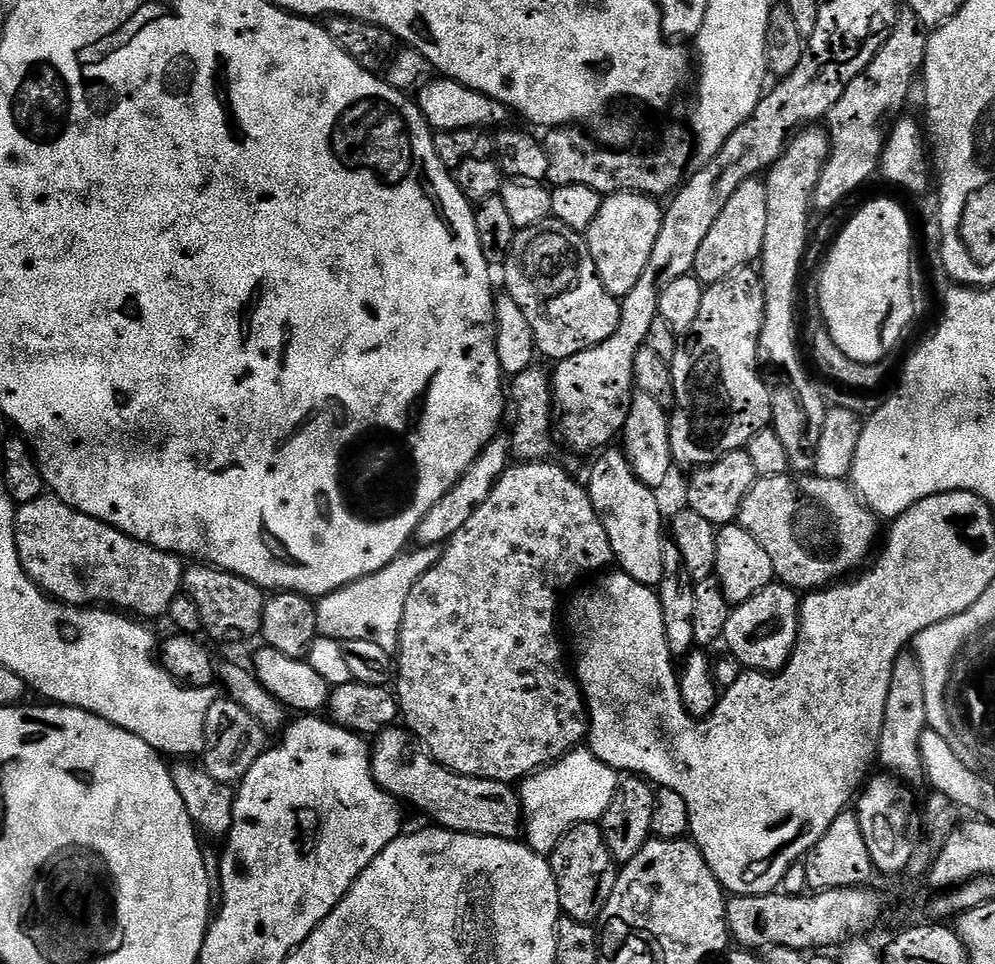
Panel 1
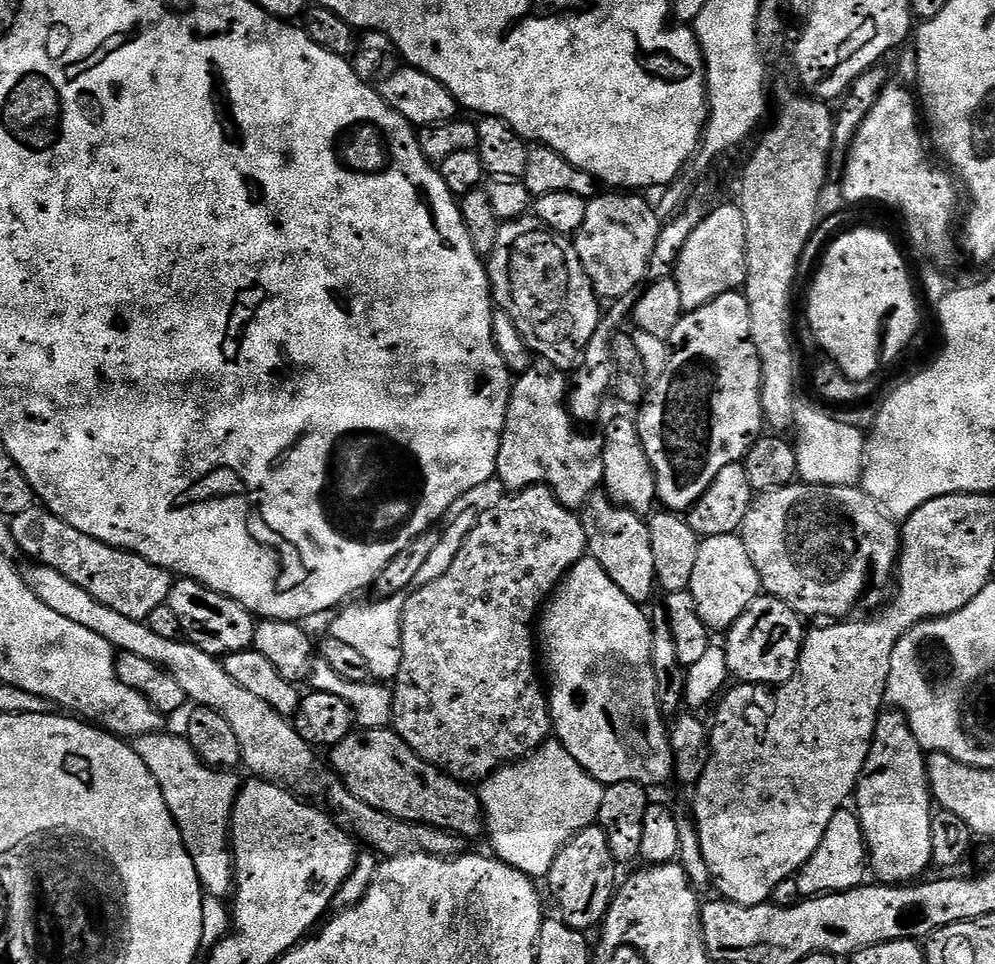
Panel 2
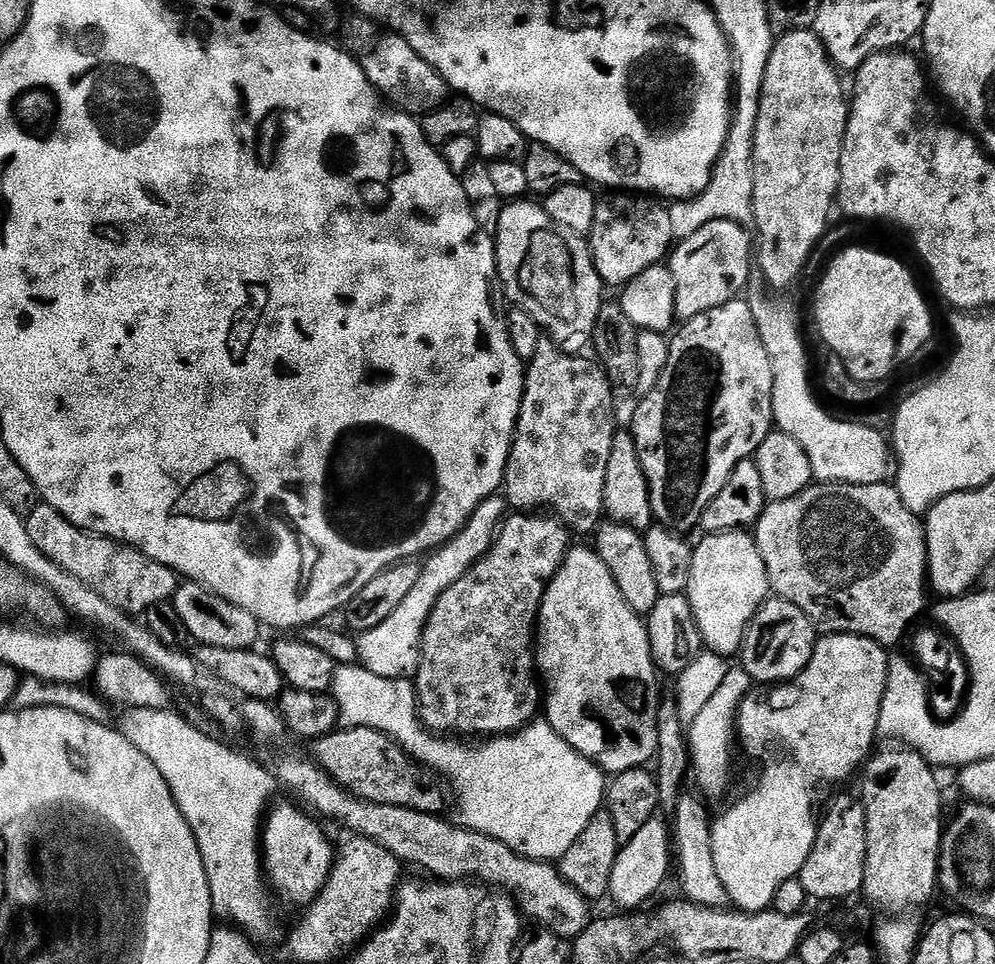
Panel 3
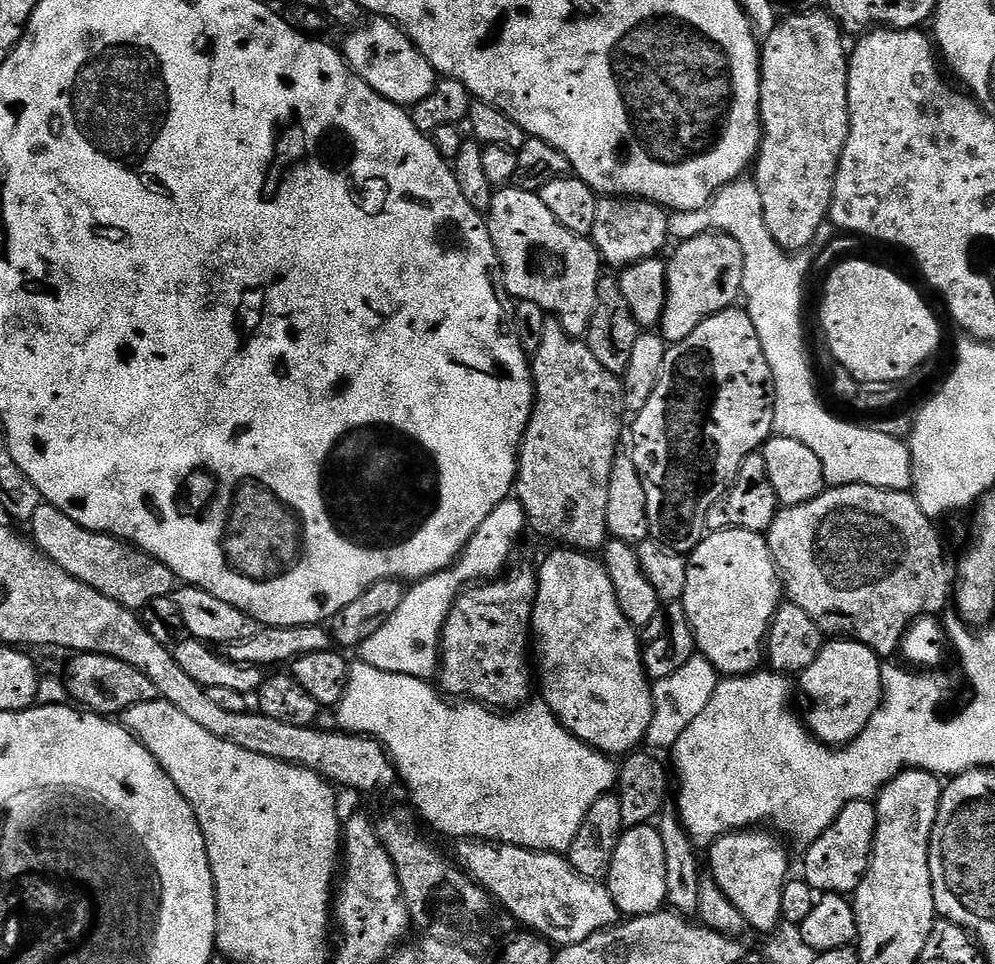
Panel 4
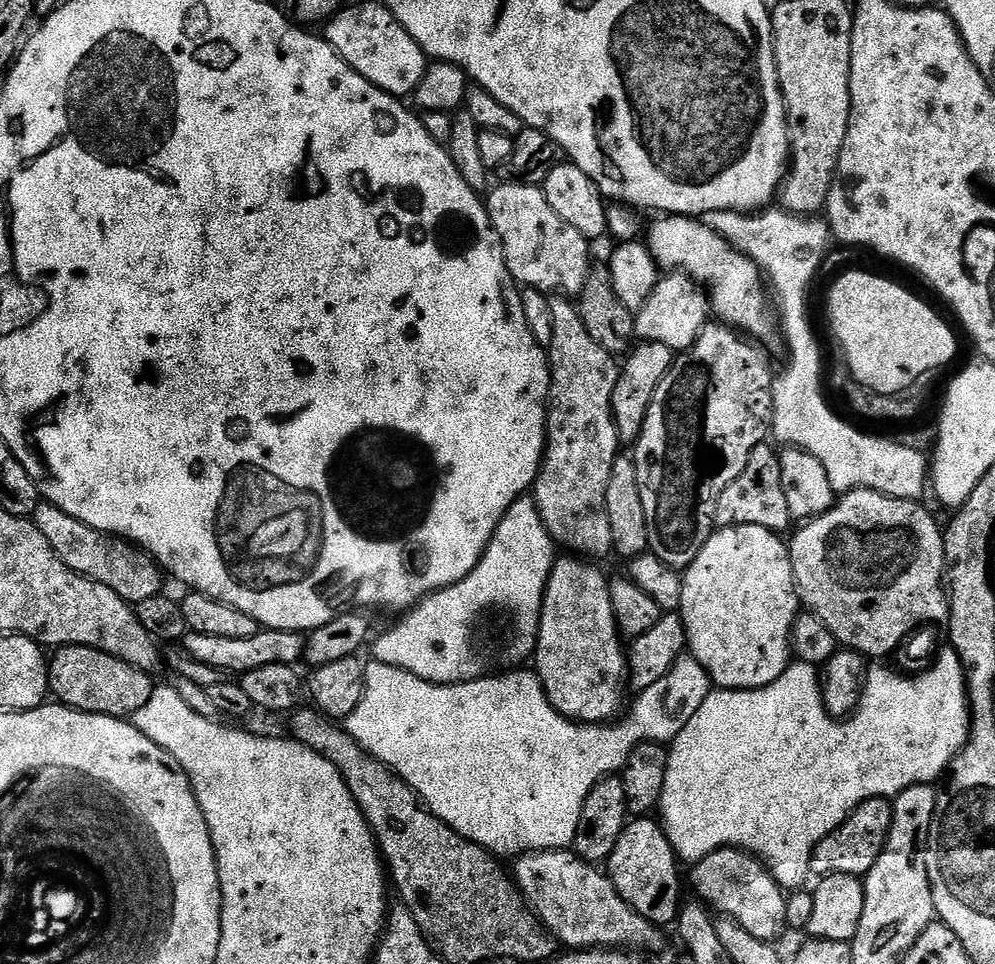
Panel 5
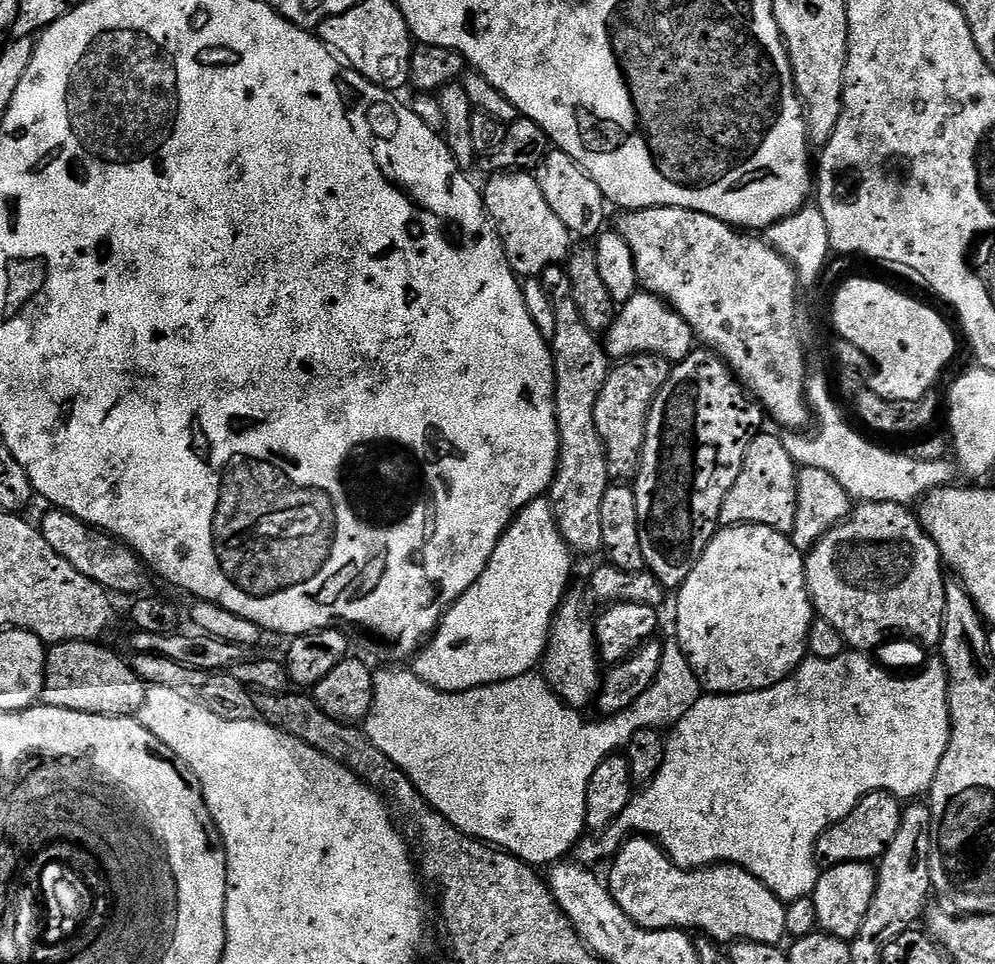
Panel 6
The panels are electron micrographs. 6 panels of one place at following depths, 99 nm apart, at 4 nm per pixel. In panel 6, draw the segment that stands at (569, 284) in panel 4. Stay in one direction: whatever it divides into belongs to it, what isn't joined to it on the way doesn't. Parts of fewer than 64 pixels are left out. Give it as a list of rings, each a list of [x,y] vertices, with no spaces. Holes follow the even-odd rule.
[[[528,170],[515,172],[497,172],[489,175],[488,185],[483,185],[484,208],[488,212],[492,223],[496,225],[496,232],[500,241],[504,244],[504,253],[510,262],[510,266],[521,278],[536,278],[550,266],[563,265],[568,259],[568,253],[572,251],[574,237],[572,233],[562,226],[558,214],[550,210],[550,205],[542,195],[542,186],[538,186],[535,175]]]

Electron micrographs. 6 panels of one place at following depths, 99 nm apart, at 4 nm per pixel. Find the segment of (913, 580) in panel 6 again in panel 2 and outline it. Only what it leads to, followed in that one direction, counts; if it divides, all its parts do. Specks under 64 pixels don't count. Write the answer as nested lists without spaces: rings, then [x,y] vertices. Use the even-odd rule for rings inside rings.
[[[793,482],[785,484],[783,488],[764,490],[753,499],[750,514],[746,514],[746,522],[742,529],[742,539],[750,554],[754,566],[760,575],[760,587],[767,595],[776,596],[782,602],[789,604],[801,617],[828,616],[824,618],[844,618],[856,608],[856,603],[864,596],[864,591],[873,584],[876,588],[884,588],[893,583],[894,573],[898,568],[898,561],[902,551],[902,532],[897,521],[889,516],[867,492],[860,486],[826,486],[825,484],[806,484]]]

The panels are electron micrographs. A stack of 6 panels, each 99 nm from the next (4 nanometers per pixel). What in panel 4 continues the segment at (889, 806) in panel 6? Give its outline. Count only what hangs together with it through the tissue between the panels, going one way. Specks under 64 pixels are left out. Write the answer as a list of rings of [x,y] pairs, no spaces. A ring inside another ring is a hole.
[[[855,800],[842,806],[842,814],[830,822],[830,830],[813,844],[807,845],[802,878],[818,894],[855,894],[872,861],[872,847],[876,837],[876,806],[872,800]]]

